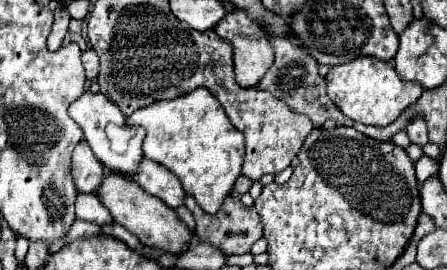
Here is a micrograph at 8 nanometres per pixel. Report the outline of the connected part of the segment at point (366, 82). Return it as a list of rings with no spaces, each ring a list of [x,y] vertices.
[[[362,56],[340,66],[332,66],[326,76],[326,82],[328,96],[348,118],[374,126],[386,126],[392,120],[396,120],[404,108],[408,108],[412,102],[420,98],[424,90],[420,84],[404,82],[396,74],[392,62],[378,60],[374,56]]]

